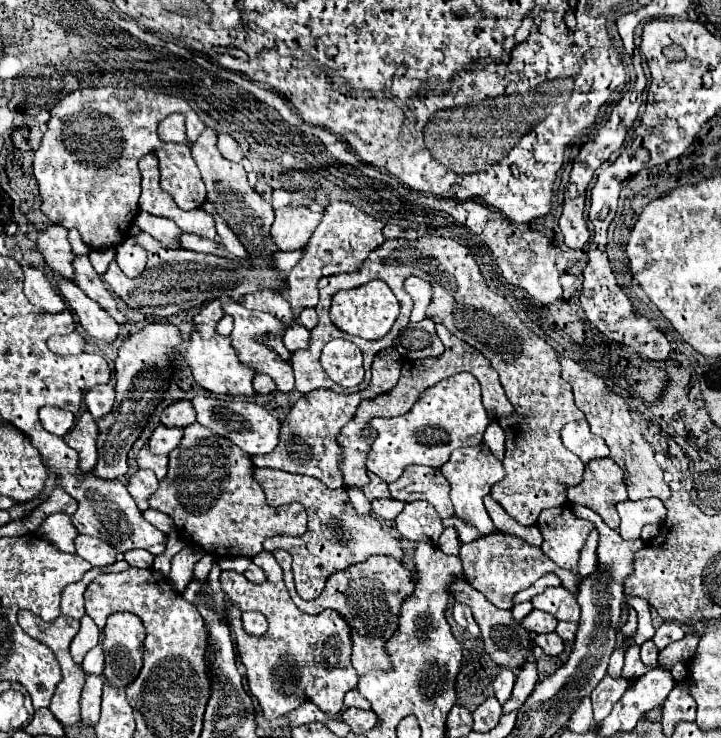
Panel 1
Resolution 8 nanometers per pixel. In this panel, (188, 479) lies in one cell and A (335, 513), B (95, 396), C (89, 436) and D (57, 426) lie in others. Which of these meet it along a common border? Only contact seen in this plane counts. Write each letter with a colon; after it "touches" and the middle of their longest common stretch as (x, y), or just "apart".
A: touches (278, 507)
B: apart
C: apart
D: apart

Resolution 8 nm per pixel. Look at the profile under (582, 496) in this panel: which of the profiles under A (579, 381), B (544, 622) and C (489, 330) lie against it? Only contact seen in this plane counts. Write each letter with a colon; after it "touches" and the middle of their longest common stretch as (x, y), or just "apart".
A: touches (623, 474)
B: apart
C: touches (574, 484)

